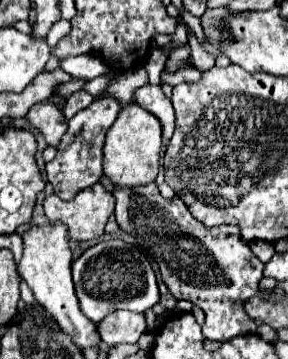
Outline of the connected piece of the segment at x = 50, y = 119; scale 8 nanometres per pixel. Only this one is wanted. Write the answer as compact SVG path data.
M46 102L34 104L34 108L30 108L26 118L46 138L46 144L54 146L54 148L60 144L62 136L66 134L66 128L68 128L68 122L62 116L62 110L54 108L54 104L46 104Z

